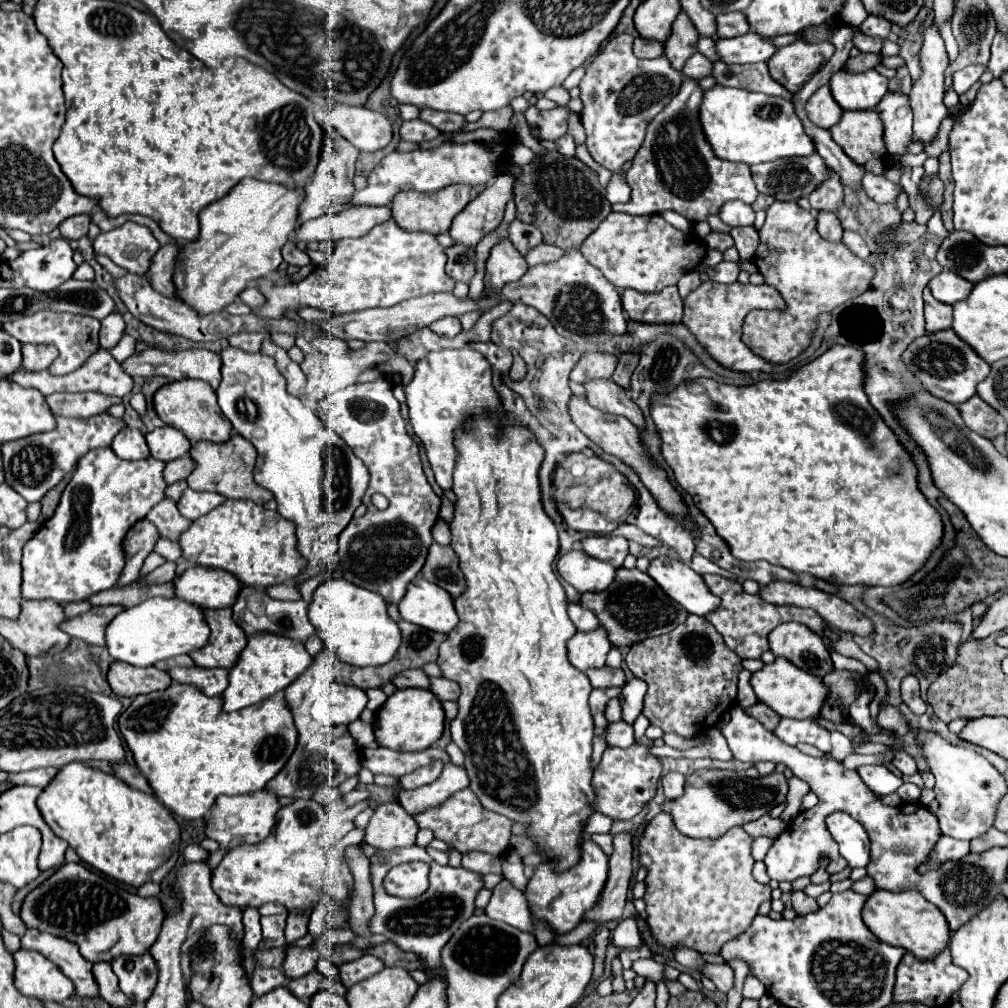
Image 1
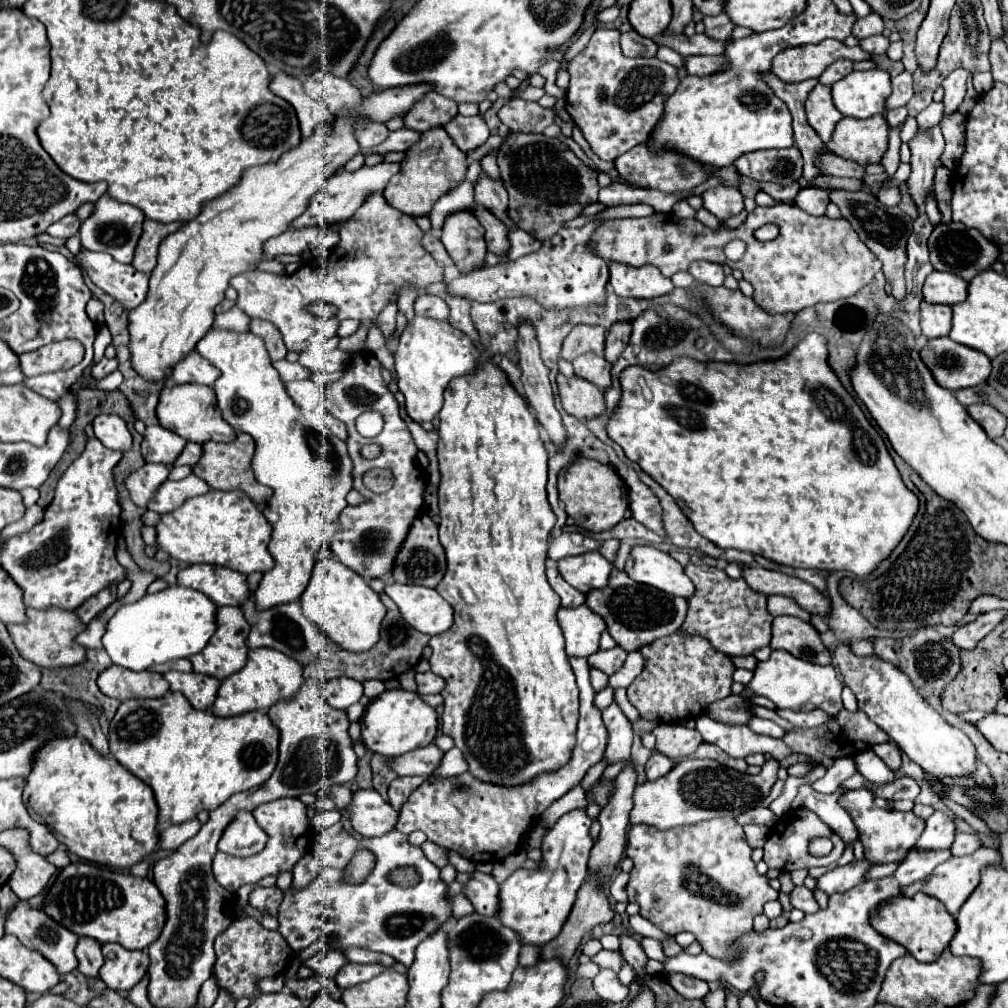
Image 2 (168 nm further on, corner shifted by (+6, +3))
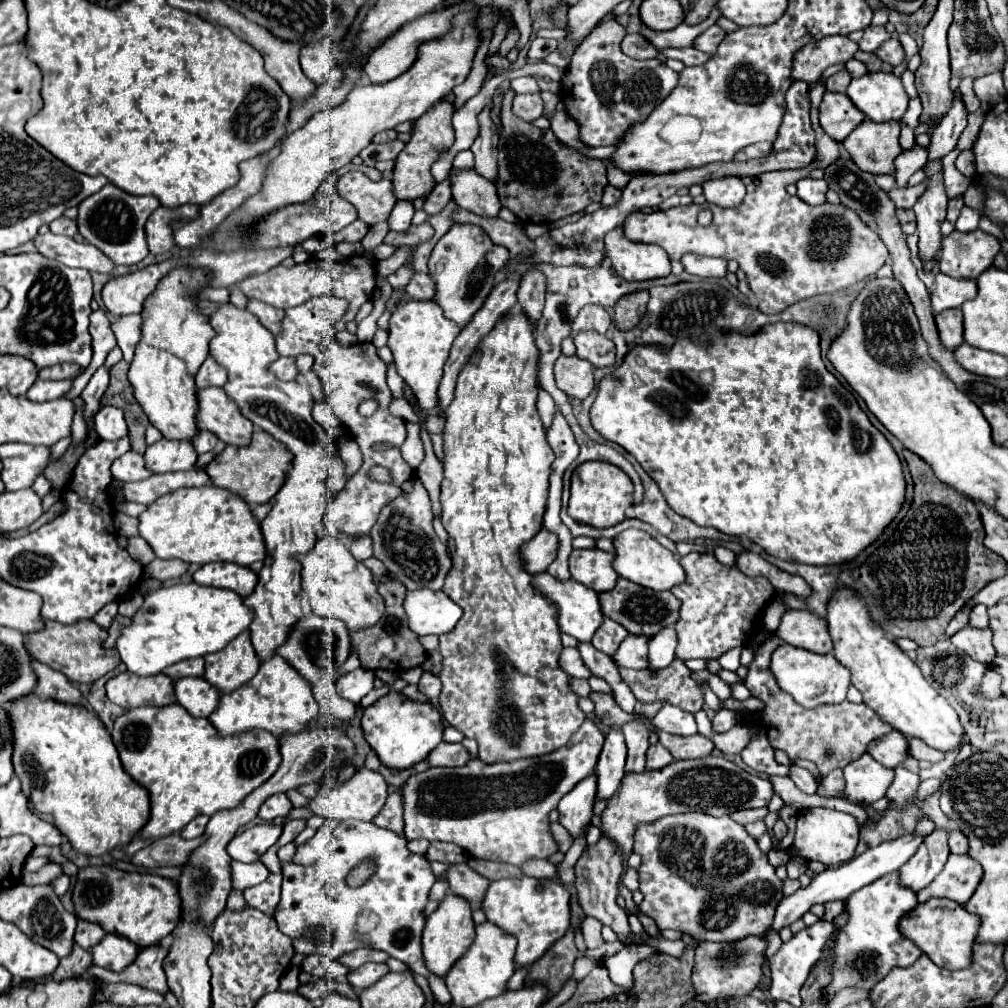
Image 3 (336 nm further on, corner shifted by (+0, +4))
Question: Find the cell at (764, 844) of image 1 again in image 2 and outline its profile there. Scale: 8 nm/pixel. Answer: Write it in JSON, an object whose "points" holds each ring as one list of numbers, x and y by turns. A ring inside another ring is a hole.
{"points":[[744,825,744,833,746,833,746,839,748,839,748,845,752,849,758,849,758,847,764,847,770,829,764,827,764,825]]}

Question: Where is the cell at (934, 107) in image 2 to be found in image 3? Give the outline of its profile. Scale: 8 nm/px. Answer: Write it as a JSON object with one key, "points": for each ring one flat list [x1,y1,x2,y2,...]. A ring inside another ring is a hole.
{"points":[[916,144,916,146,914,146,912,150,908,150,908,152,902,152,900,158,894,160,894,166,896,166,896,172,894,172,896,184,904,188,906,182,908,182,908,178,910,178,914,172,918,172,918,170,924,166,926,160,928,160,928,150,926,150,924,146,920,146,920,144]]}

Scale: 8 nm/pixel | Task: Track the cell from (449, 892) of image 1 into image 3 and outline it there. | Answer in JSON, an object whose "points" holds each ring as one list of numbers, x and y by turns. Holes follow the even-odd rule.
{"points":[[356,820,340,822,334,828,328,850,318,858,318,862,314,866,306,868,306,866,298,866,294,862,282,864,282,876,284,876,284,880,282,880,282,900,280,900,280,906,276,908,274,920,278,922,280,932,292,938,292,944,294,944,296,952,322,954,322,956,328,956,332,960,338,960,342,954,348,954,348,952,352,952,360,946,374,948,374,950,384,950,392,958,402,960,408,966,410,972,426,976,438,1004,442,1004,442,1006,452,1004,445,979,434,976,424,966,422,946,420,946,422,928,424,928,424,906,428,904,428,892,430,892,432,884,436,882,436,876,430,868,430,860,424,854,408,852,406,840,402,836,398,836,392,830,380,828,372,822,356,822],[368,856,376,858,376,864,378,864,374,876,360,888,348,888,346,882,344,882,346,874,350,872,352,866,356,866,358,862,362,862],[328,926,332,928,332,940,330,942,316,942,316,940,310,938,312,930,322,930,322,928,328,928]]}

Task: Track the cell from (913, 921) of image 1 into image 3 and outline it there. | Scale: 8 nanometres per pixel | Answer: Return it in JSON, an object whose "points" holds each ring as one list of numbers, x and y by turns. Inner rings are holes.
{"points":[[932,898,920,904,920,914,906,914,902,918,900,934,912,940,936,966,960,970,970,962,978,922,980,918,976,918,976,914,968,914,956,902,944,898]]}

